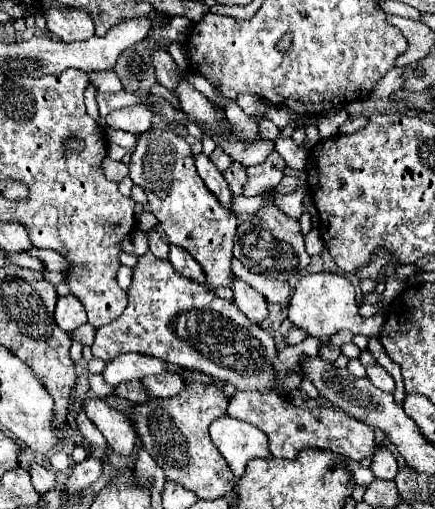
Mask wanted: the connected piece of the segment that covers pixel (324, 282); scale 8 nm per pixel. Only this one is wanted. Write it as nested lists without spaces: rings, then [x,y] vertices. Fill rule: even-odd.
[[[308,273],[300,279],[300,283],[294,289],[294,295],[288,305],[288,319],[308,331],[312,337],[320,337],[322,345],[328,345],[330,337],[342,329],[350,329],[354,333],[366,335],[366,337],[378,337],[380,327],[384,323],[384,313],[376,313],[368,319],[358,315],[358,305],[354,301],[354,285],[342,275],[342,273]]]

